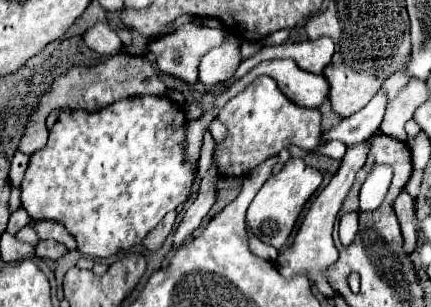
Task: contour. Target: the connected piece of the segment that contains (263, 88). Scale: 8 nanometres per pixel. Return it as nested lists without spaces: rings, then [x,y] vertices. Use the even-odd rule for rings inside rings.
[[[258,76],[240,94],[220,108],[216,120],[226,126],[224,142],[216,142],[214,160],[218,172],[226,176],[246,176],[266,158],[278,154],[282,148],[298,146],[314,152],[322,144],[322,114],[318,108],[296,106],[288,100],[270,76]]]

